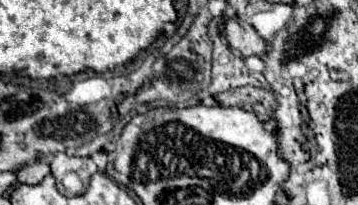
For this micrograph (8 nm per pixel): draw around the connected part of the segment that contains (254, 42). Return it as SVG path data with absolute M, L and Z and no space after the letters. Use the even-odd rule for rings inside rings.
M228 19L222 33L228 39L228 45L232 49L240 51L242 57L264 55L266 53L266 41L246 21L242 25L242 21L238 21L238 19Z

